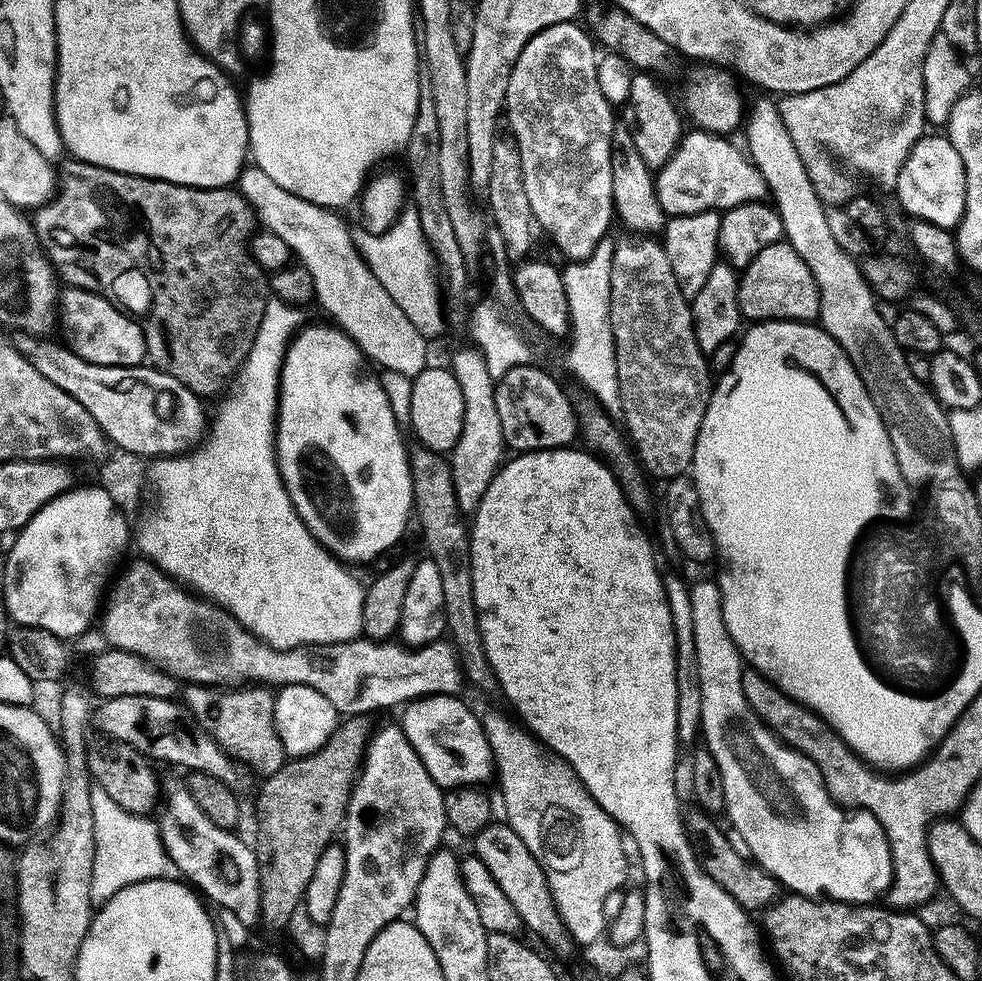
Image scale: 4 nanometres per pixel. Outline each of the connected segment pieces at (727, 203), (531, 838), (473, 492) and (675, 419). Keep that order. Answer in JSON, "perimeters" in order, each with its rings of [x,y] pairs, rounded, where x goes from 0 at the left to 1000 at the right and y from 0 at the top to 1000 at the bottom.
{"perimeters":[[[[702,134],[689,149],[686,157],[669,174],[667,178],[669,202],[671,202],[673,212],[681,221],[702,220],[719,215],[738,216],[749,209],[773,207],[781,201],[782,190],[770,168],[755,152],[753,154],[739,143],[742,142],[722,135]]],[[[509,726],[494,729],[491,737],[499,756],[503,791],[509,794],[515,838],[554,884],[558,906],[579,954],[588,963],[601,962],[616,953],[617,914],[636,904],[636,853],[627,837],[608,824],[603,810],[573,775],[555,766],[541,749],[530,747]]],[[[480,358],[466,360],[464,368],[458,371],[458,376],[464,383],[466,393],[470,398],[470,410],[474,411],[469,444],[466,446],[463,457],[458,461],[464,514],[467,521],[473,524],[484,523],[488,518],[493,502],[510,476],[509,464],[515,461],[511,434],[507,430],[503,384],[499,381],[499,377],[488,358]]],[[[656,243],[652,246],[653,249],[633,249],[633,247],[628,248],[624,255],[623,261],[623,278],[621,279],[621,290],[620,296],[618,300],[619,311],[621,312],[621,320],[623,321],[623,344],[625,345],[625,349],[627,350],[627,372],[629,373],[629,389],[631,390],[631,416],[633,417],[633,421],[635,420],[635,432],[634,435],[637,437],[640,435],[638,443],[642,445],[644,443],[644,449],[648,452],[648,461],[652,464],[652,469],[656,472],[656,477],[661,481],[664,485],[676,485],[675,487],[683,487],[685,485],[691,485],[693,483],[700,482],[702,478],[705,476],[705,464],[707,463],[707,455],[709,454],[709,448],[711,446],[711,438],[715,434],[715,426],[719,422],[719,418],[721,417],[721,405],[723,403],[723,387],[721,391],[721,383],[723,384],[723,376],[722,376],[722,368],[719,366],[718,360],[714,359],[713,354],[711,353],[711,349],[709,348],[709,333],[705,331],[705,316],[702,310],[702,307],[698,302],[692,298],[692,293],[690,292],[690,287],[686,283],[686,279],[684,278],[684,272],[682,271],[682,267],[678,263],[678,259],[676,258],[675,252],[671,248],[663,249],[663,244]]]]}

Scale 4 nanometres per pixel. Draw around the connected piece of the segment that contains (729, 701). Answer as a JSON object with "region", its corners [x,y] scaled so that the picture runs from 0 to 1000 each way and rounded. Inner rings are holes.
{"region":[[[721,591],[714,595],[706,594],[703,618],[707,626],[707,663],[710,665],[714,693],[715,758],[731,777],[737,802],[737,828],[754,851],[753,859],[760,865],[761,872],[803,910],[877,924],[895,918],[892,916],[895,913],[897,916],[908,904],[909,891],[908,867],[894,834],[879,826],[860,826],[852,820],[839,800],[839,788],[833,780],[824,771],[799,758],[760,716],[760,707],[756,707],[759,678],[754,662],[739,642],[733,621],[732,598]]]}

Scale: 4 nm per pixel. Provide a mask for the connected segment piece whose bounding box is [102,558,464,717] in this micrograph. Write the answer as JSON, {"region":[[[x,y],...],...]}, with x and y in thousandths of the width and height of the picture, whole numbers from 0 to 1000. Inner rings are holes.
{"region":[[[150,569],[142,570],[119,589],[118,596],[110,608],[110,617],[107,620],[105,617],[104,643],[109,655],[115,662],[144,669],[164,684],[178,690],[180,694],[215,698],[225,702],[239,702],[241,699],[253,699],[258,695],[264,695],[269,699],[307,697],[322,703],[324,708],[336,716],[338,724],[349,731],[376,729],[381,727],[381,724],[399,720],[405,722],[431,709],[467,708],[470,705],[471,682],[467,677],[463,660],[453,651],[449,650],[424,662],[399,652],[382,653],[369,648],[325,659],[292,663],[278,661],[252,640],[247,640],[224,617],[208,610],[201,610],[190,598],[184,597],[171,584],[166,583],[163,576],[155,574]]]}

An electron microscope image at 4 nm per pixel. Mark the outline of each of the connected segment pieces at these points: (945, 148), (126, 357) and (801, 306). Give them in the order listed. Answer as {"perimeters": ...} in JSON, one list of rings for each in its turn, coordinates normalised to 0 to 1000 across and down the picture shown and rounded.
{"perimeters":[[[[964,138],[938,139],[936,145],[925,154],[912,177],[910,189],[912,204],[934,224],[942,224],[951,230],[973,233],[982,223],[984,210],[984,173],[976,153],[965,144]]],[[[69,292],[60,299],[60,318],[66,332],[73,337],[72,354],[88,370],[125,375],[137,375],[148,370],[146,333],[129,317],[119,313],[111,303]]],[[[791,247],[780,251],[762,268],[757,274],[752,285],[754,292],[754,320],[766,328],[777,328],[779,326],[814,326],[816,328],[827,328],[835,320],[835,297],[829,287],[829,279],[821,271],[817,263],[807,254],[801,247]]]]}

